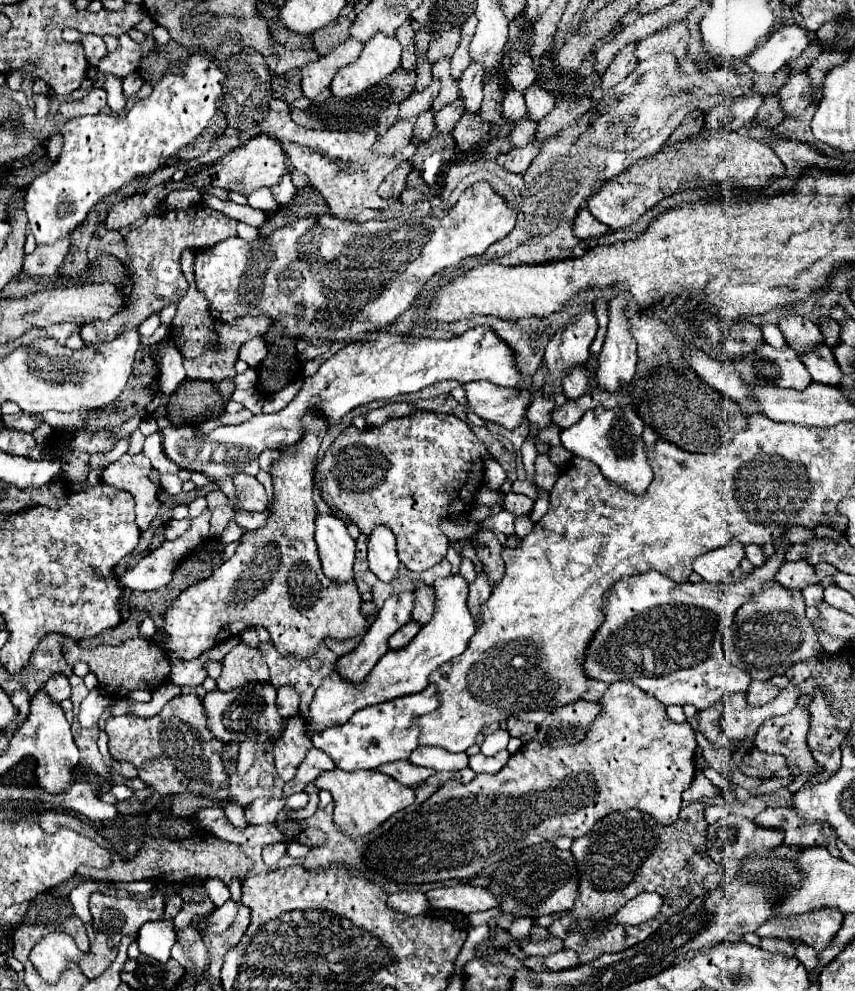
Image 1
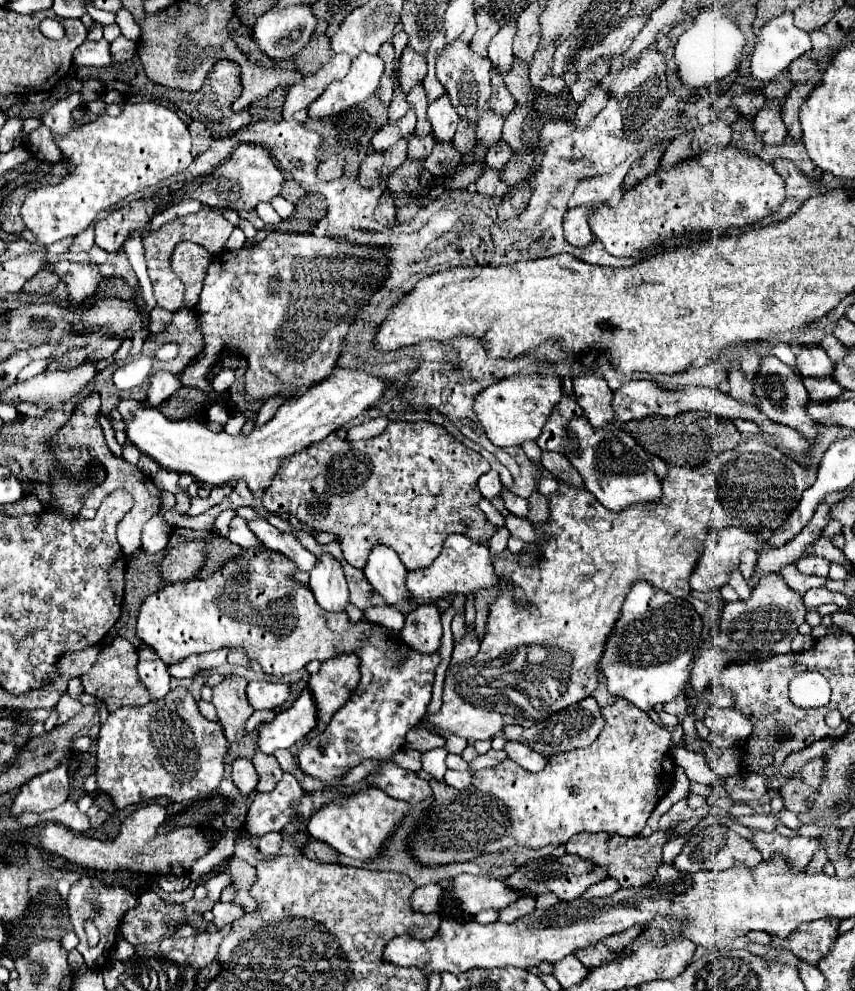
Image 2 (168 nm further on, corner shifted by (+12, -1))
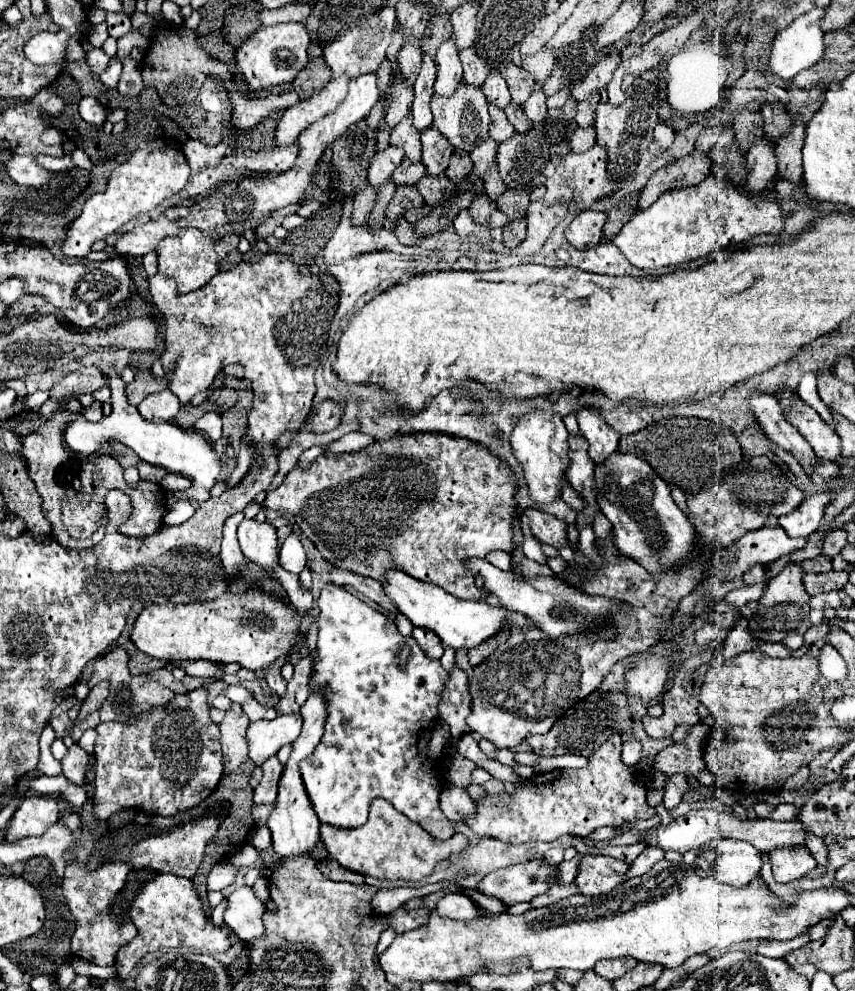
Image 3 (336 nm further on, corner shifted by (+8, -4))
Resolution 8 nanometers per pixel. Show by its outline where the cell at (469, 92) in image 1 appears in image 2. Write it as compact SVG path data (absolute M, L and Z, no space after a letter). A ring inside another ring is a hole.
M441 96L429 104L427 118L431 124L431 136L435 138L435 142L449 142L453 138L459 116L455 114L455 110L451 110L451 102L447 102L447 96Z

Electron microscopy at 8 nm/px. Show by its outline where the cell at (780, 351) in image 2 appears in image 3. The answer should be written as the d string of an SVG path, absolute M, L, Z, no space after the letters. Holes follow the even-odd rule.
M809 371L809 373L803 373L803 375L801 375L799 387L797 387L797 395L799 395L807 405L811 405L815 411L819 411L819 413L821 413L821 419L823 419L825 423L829 423L831 427L835 427L829 409L823 405L823 401L821 401L819 395L817 395L817 381L815 381L815 373Z

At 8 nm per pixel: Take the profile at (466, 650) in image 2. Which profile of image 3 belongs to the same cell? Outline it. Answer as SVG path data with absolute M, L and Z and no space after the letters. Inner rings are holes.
M457 665L449 673L449 681L441 693L439 717L449 723L451 737L459 739L469 733L465 717L471 713L471 697L467 691L467 673Z

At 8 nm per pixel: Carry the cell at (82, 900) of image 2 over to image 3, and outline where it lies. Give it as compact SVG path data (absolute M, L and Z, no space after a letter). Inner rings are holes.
M75 861L67 865L65 881L61 883L61 889L63 889L65 901L75 917L75 933L71 937L71 953L75 957L87 959L89 963L95 963L101 967L113 965L119 947L129 943L137 935L137 929L129 917L119 919L111 911L117 895L125 887L125 879L127 879L129 871L131 871L131 865L123 863L123 861L103 863L95 871L87 871L85 865L79 865Z

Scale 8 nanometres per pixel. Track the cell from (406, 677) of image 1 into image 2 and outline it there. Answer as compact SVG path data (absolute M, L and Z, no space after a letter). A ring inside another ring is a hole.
M303 690L297 702L279 712L273 722L265 722L259 728L257 736L257 750L263 754L273 754L279 748L289 748L293 746L299 738L303 738L307 732L315 728L317 722L317 712L315 712L315 702L311 702L309 690Z

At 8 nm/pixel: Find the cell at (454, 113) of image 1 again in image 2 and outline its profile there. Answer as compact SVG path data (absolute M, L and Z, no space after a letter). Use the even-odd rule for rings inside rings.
M411 136L409 138L409 152L407 152L407 158L411 160L425 160L425 156L431 154L433 150L433 140L427 136L427 138L415 138Z

